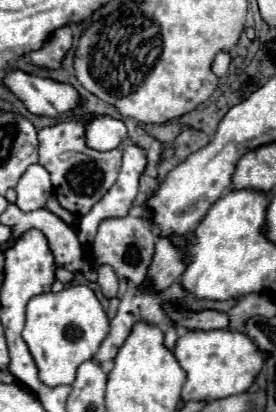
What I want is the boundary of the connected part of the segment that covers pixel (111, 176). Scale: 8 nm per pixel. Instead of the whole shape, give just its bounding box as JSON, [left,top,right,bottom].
[38,120,122,216]

